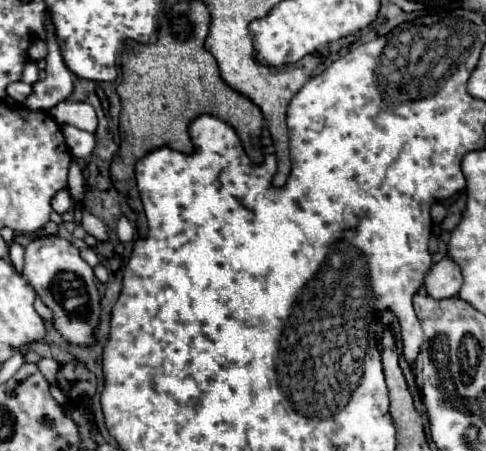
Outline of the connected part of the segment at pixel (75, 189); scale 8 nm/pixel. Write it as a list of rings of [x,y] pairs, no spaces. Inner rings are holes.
[[[73,162],[71,170],[69,170],[69,194],[73,196],[73,200],[81,200],[83,198],[83,192],[85,192],[85,186],[83,186],[83,172],[81,168]]]

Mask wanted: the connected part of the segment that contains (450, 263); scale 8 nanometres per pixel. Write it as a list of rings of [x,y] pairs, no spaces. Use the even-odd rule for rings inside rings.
[[[449,256],[441,258],[425,276],[425,288],[431,298],[451,298],[457,296],[463,284],[461,268]]]

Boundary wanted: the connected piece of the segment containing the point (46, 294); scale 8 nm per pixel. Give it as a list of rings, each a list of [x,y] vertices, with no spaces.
[[[51,234],[35,238],[25,248],[23,278],[37,290],[41,300],[53,310],[55,328],[71,344],[93,344],[93,328],[99,320],[99,292],[93,268],[79,256],[79,250],[65,238]]]

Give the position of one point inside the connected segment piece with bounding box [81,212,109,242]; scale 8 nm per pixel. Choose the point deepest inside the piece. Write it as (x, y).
(92, 224)

